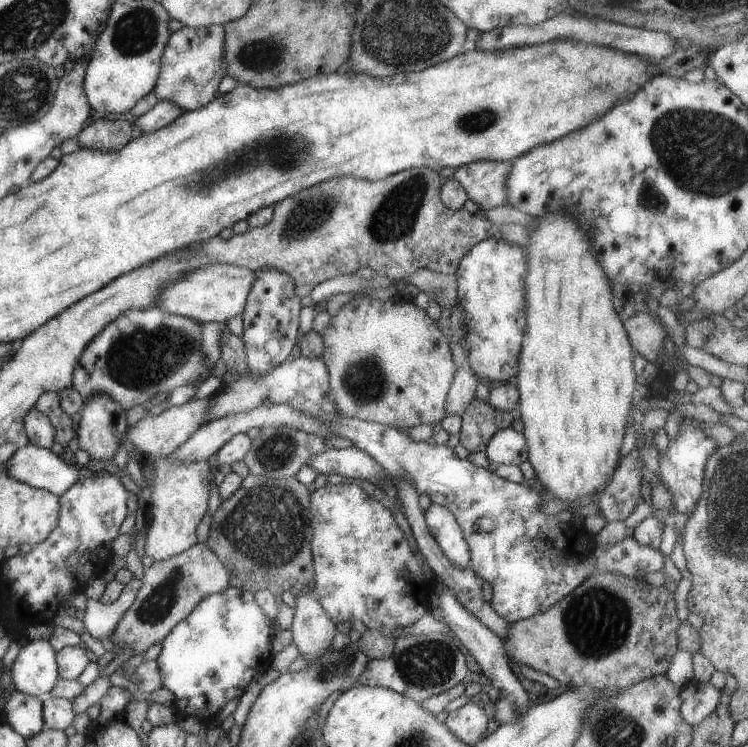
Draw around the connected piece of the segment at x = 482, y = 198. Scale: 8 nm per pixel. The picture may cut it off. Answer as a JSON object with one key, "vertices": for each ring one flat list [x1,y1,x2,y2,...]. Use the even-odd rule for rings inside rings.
{"vertices":[[479,160,456,168,452,178,467,193,467,198,481,210,507,206,505,180,511,170,510,162]]}

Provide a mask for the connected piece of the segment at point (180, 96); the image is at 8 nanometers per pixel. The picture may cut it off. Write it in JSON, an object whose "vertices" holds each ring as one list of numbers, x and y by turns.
{"vertices":[[207,25,197,29,184,26,171,32,163,48,159,76,152,88,158,100,169,100,181,111,194,111,211,102,225,75,224,44,223,25]]}

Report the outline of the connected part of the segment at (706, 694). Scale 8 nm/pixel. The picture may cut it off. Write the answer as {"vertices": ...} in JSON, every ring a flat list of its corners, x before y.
{"vertices":[[692,679,679,691,681,718,694,727,717,708,720,696,721,691,710,682]]}

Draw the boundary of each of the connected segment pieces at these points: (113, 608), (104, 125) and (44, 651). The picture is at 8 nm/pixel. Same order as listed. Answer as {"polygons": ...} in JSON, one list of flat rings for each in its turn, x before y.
{"polygons":[[[132,575,127,584,123,585,123,590,115,602,101,604,98,600,87,599,82,618,84,631,93,640,99,640,107,647,113,626,117,626,118,620,121,620,121,616,129,608,139,586,141,586,140,580]],[[97,119,78,134,79,146,99,152,117,152,131,139,132,123,120,119]],[[46,638,26,639,9,672,17,691,27,696,41,696,57,682,55,651]]]}

